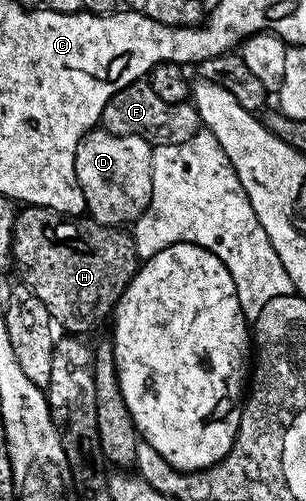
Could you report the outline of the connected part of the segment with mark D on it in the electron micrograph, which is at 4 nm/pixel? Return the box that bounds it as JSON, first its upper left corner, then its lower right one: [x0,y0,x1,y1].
[76,127,152,226]

